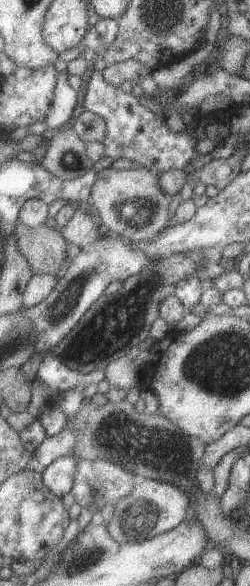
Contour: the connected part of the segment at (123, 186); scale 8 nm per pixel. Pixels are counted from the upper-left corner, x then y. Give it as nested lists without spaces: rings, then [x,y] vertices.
[[[103,165],[99,167],[90,202],[95,205],[96,217],[105,230],[139,243],[154,239],[160,231],[170,226],[169,201],[170,197],[161,189],[158,177],[151,170],[118,170]]]

